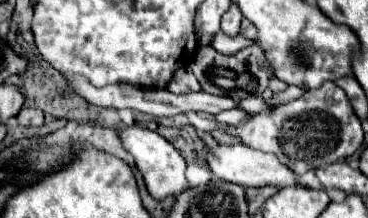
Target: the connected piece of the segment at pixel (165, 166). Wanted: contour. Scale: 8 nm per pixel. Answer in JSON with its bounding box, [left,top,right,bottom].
[119,126,189,200]

